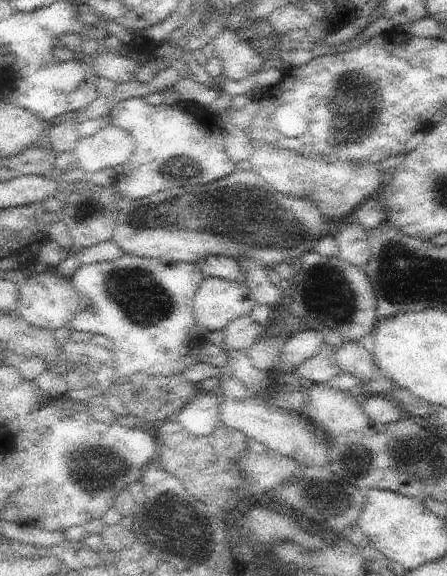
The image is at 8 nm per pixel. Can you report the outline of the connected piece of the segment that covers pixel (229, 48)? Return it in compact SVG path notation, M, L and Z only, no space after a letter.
M224 27L212 42L215 56L220 58L224 73L220 79L241 81L256 74L262 68L262 56L240 36L240 33Z

